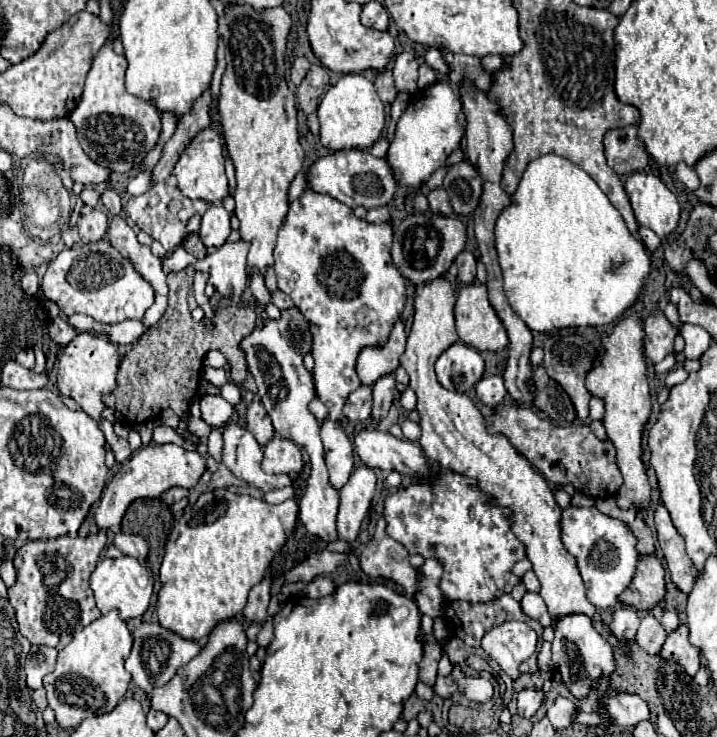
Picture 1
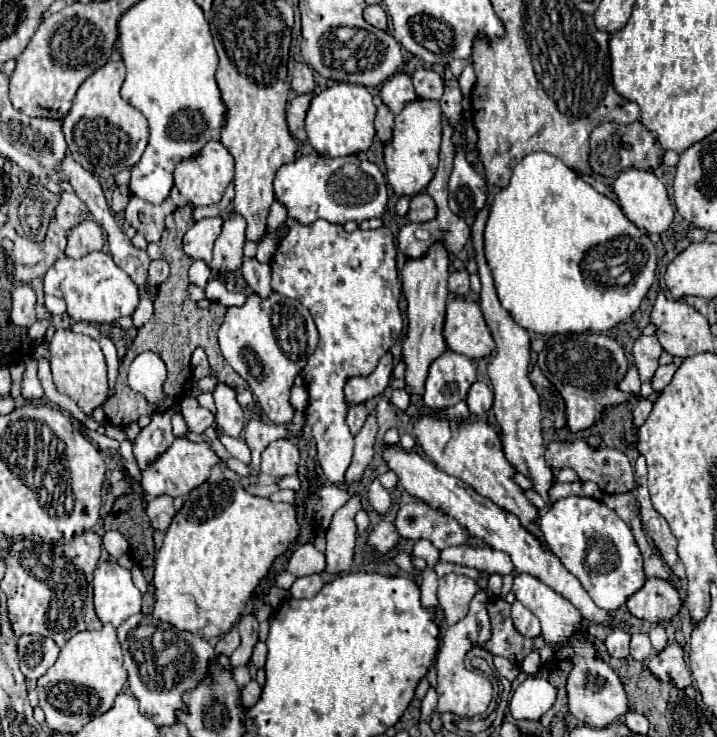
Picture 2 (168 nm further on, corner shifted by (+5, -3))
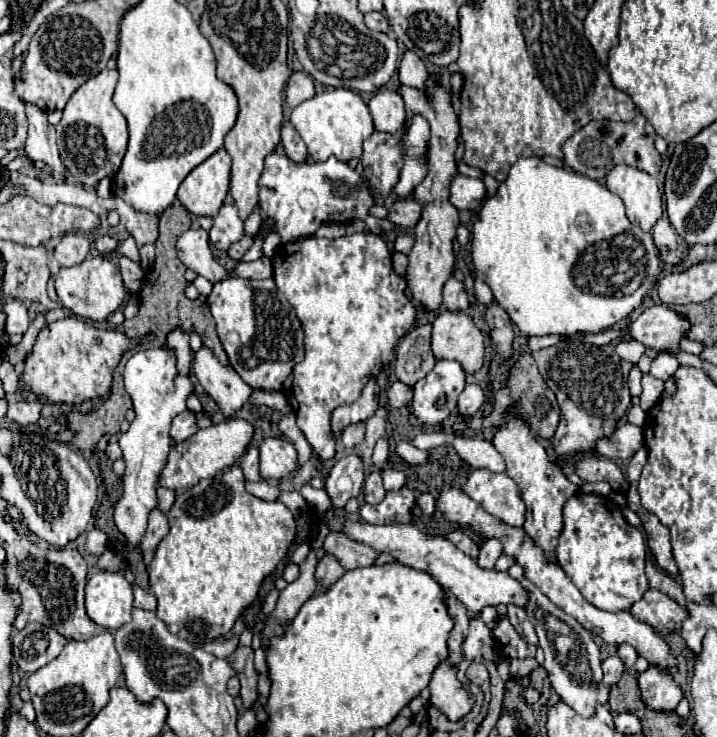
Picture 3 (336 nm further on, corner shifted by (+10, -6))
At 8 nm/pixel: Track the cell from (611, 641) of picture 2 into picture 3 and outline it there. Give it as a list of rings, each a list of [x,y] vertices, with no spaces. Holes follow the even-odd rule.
[[[610,654],[610,656],[602,662],[602,670],[604,670],[604,682],[606,682],[608,686],[614,686],[614,684],[620,680],[622,672],[624,672],[624,664],[620,662],[620,656],[618,656],[618,654]]]

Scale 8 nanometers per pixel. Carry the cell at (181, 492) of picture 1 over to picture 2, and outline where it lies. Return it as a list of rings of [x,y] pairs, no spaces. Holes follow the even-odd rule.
[[[161,495],[161,497],[155,497],[147,503],[145,507],[147,511],[147,517],[149,517],[149,523],[155,531],[167,531],[169,529],[169,523],[175,515],[175,509],[173,509],[173,497],[169,495]]]

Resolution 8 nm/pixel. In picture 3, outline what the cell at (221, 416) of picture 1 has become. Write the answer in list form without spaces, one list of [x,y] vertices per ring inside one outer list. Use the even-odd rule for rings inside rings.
[[[184,410],[182,414],[178,414],[172,420],[172,428],[170,428],[170,436],[174,438],[174,442],[182,442],[186,438],[190,438],[192,434],[196,434],[198,426],[196,426],[196,414],[192,410]]]

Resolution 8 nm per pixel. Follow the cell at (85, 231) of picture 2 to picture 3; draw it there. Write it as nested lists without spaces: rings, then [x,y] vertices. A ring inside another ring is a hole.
[[[70,232],[60,240],[60,244],[54,250],[54,256],[60,266],[70,268],[70,266],[80,264],[90,254],[90,246],[92,242],[84,234]]]

